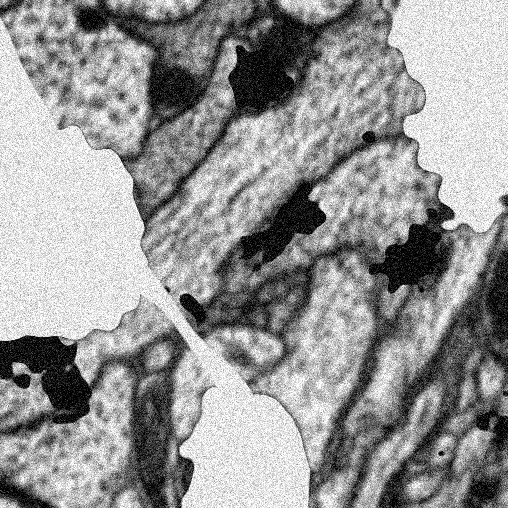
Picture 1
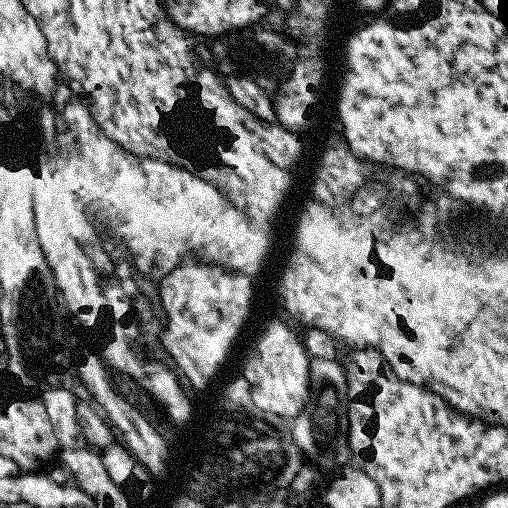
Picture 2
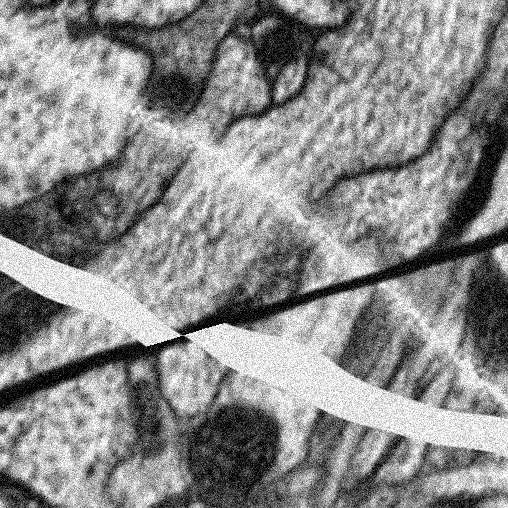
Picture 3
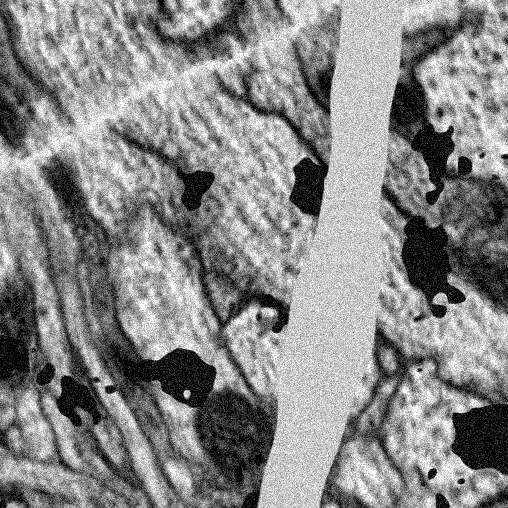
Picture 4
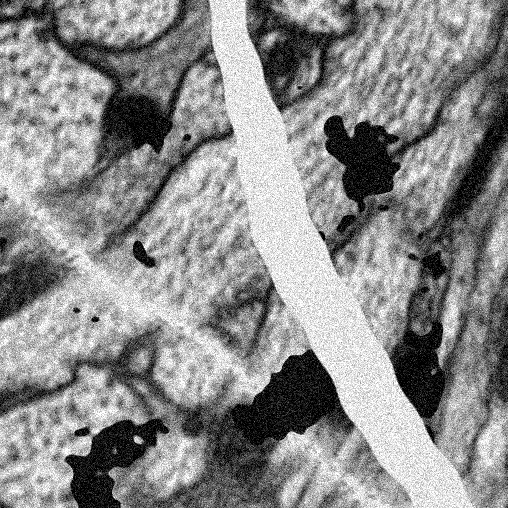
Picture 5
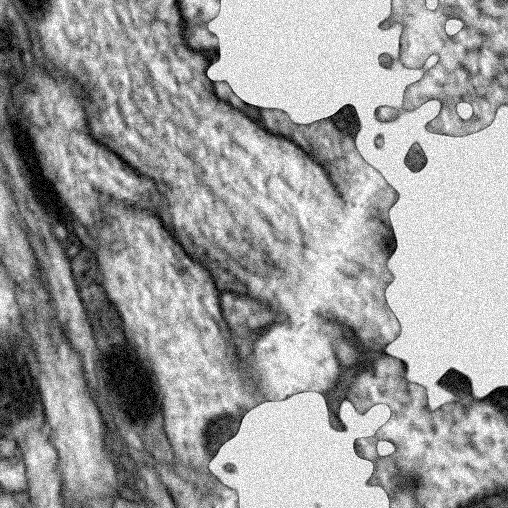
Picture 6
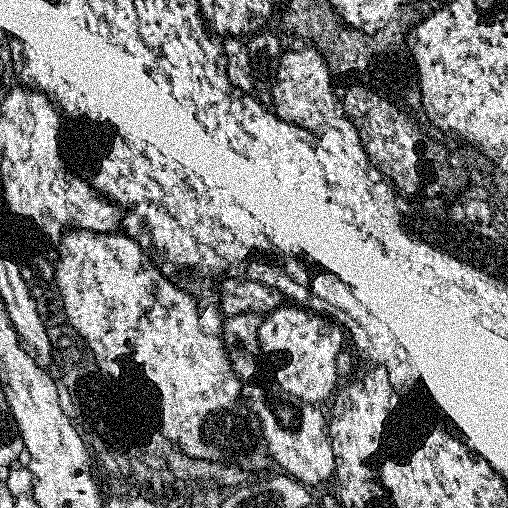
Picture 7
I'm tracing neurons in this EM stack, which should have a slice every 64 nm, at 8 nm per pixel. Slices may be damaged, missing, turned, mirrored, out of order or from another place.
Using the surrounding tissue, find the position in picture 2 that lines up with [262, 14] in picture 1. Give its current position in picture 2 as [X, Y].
[273, 30]

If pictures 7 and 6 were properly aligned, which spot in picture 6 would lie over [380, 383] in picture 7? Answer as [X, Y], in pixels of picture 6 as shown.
[393, 367]

